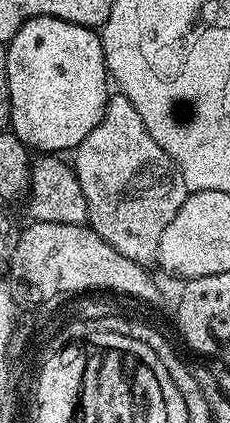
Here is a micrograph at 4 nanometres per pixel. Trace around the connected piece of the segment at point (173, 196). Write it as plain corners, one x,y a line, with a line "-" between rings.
123,93
109,94
104,119
98,121
96,128
86,136
86,141
82,141
74,149
74,170
82,185
82,193
86,193
87,226
96,231
102,241
118,249
122,257
130,257
130,261
135,263
152,265
156,263
158,241
162,241
166,225
174,221
174,213
182,209
190,192
186,181
182,181
182,173
176,175
176,171
172,171
168,163
120,163
120,107
124,107
126,98
128,96

